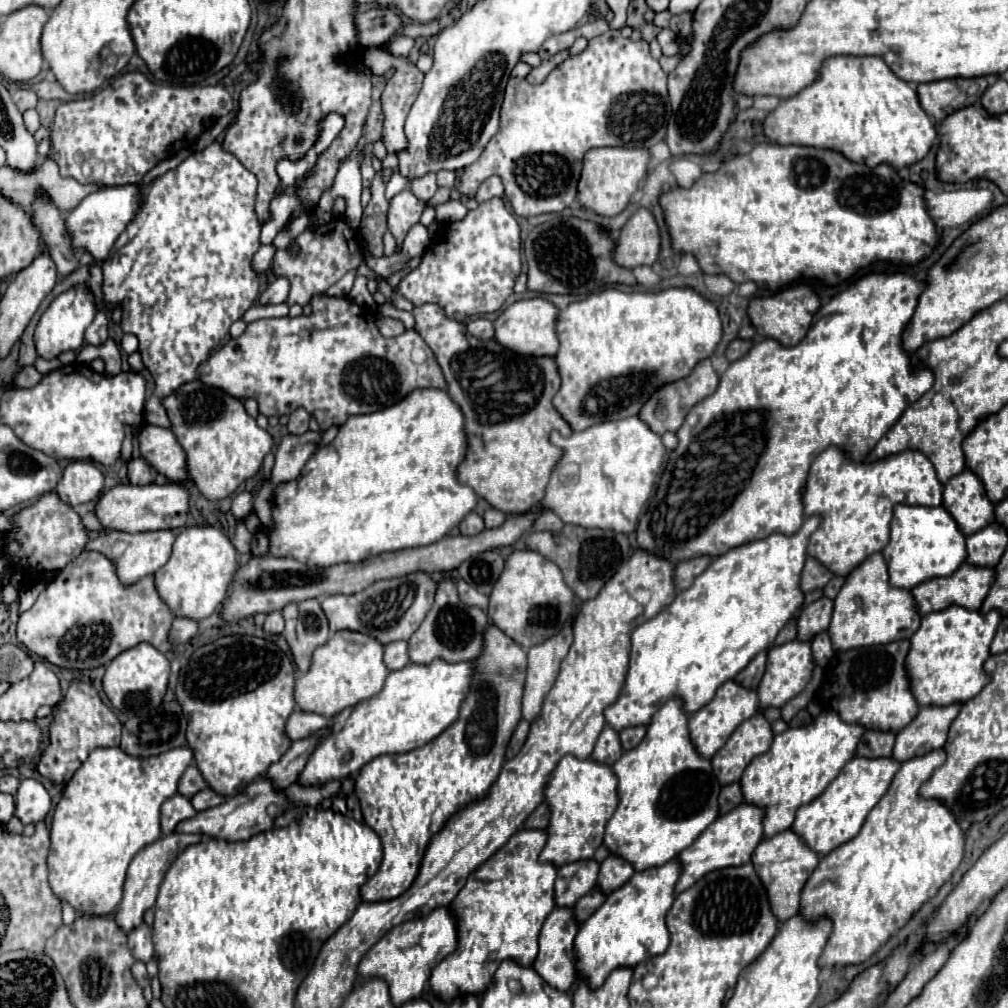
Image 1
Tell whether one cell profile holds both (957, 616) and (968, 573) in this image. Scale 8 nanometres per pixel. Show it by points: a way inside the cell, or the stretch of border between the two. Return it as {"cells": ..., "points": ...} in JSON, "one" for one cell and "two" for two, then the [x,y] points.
{"cells":"two","points":[[933,612],[944,610],[945,608],[954,605],[963,606],[963,608],[967,608],[967,610],[980,610]]}

